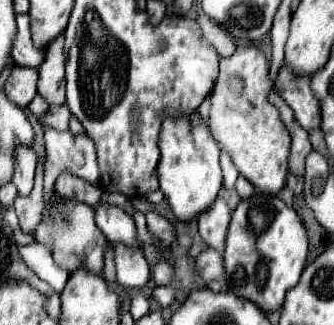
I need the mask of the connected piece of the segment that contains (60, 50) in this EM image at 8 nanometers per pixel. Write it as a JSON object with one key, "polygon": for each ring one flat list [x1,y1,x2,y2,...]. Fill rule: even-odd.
{"polygon":[[60,35,46,47,44,63,38,67,38,93,50,103,60,105,66,101,66,55,64,55,64,37]]}

